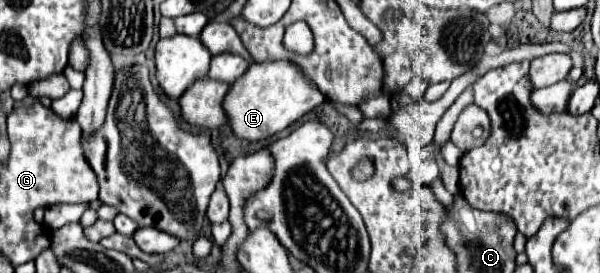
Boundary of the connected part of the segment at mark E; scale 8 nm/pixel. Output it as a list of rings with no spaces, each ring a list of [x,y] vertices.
[[[260,62],[250,64],[248,70],[238,78],[222,106],[228,114],[228,124],[236,138],[258,142],[264,138],[270,138],[296,120],[300,120],[304,114],[308,114],[312,108],[326,102],[326,96],[290,62]]]

